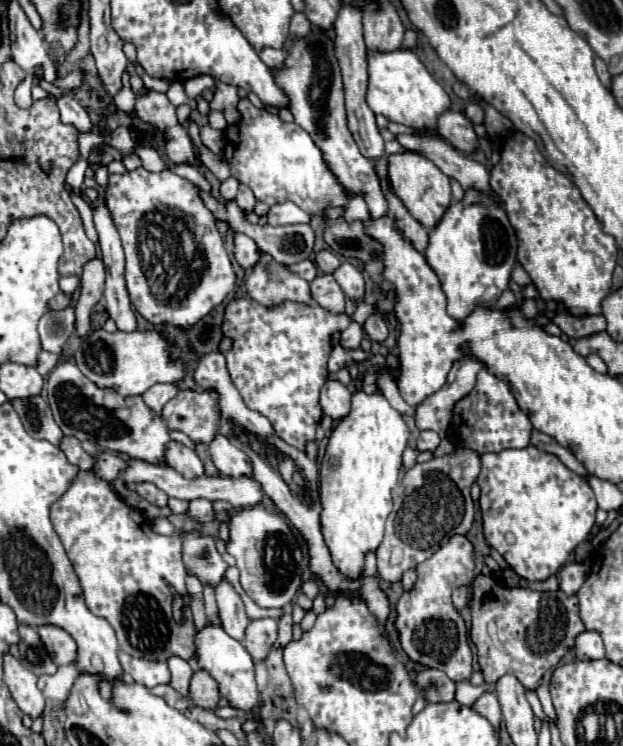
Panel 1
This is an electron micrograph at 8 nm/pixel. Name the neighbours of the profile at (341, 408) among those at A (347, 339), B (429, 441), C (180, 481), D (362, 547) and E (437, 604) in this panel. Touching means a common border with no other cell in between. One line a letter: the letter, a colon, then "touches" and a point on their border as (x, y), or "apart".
A: apart
B: apart
C: apart
D: touches (350, 408)
E: apart

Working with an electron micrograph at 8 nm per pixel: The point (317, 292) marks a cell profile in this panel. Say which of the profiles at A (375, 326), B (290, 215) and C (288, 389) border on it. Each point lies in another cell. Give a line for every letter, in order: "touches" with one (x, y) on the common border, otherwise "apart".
A: apart
B: apart
C: touches (328, 310)

